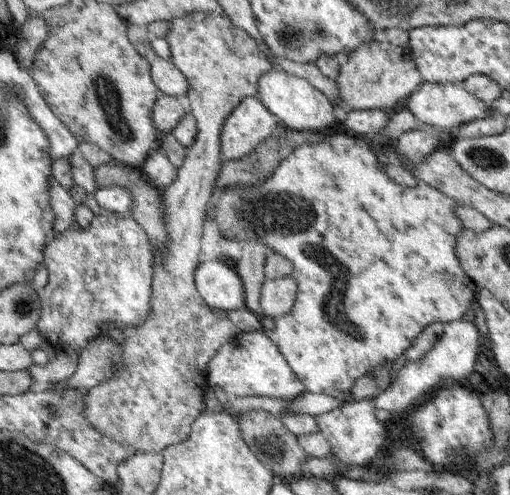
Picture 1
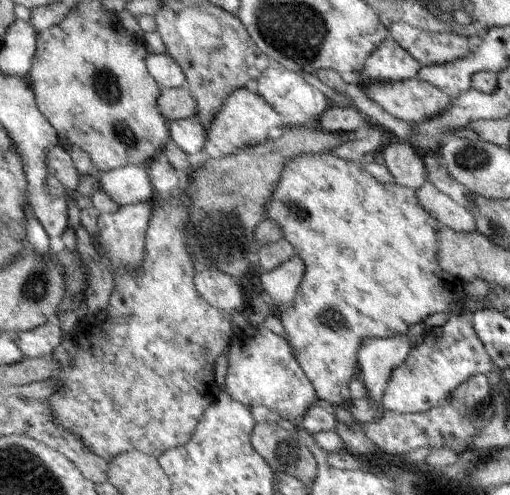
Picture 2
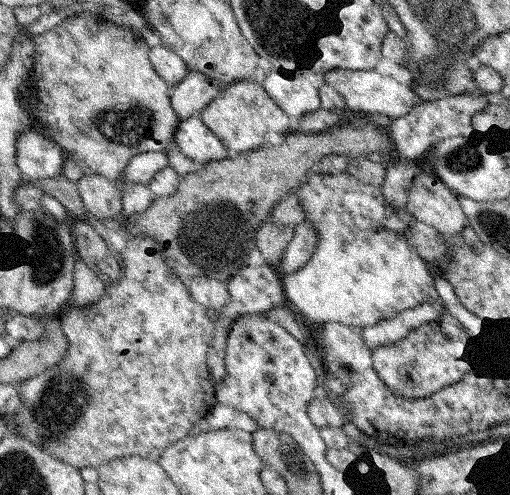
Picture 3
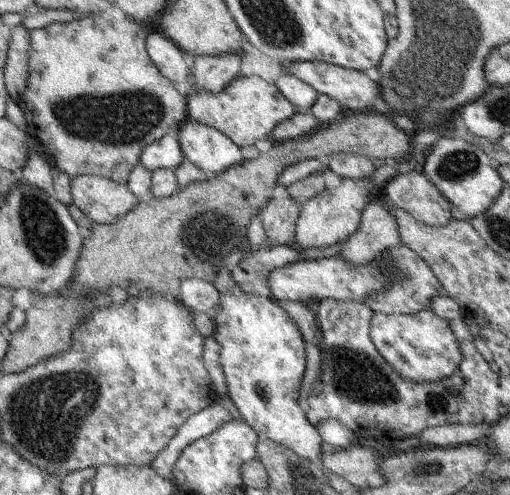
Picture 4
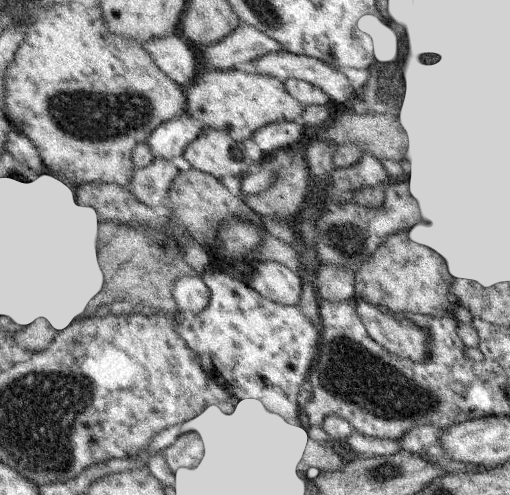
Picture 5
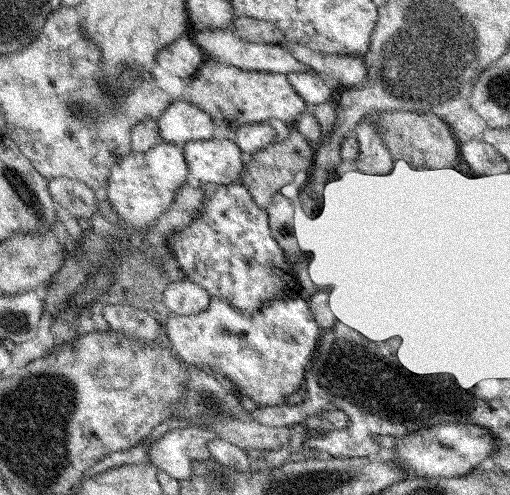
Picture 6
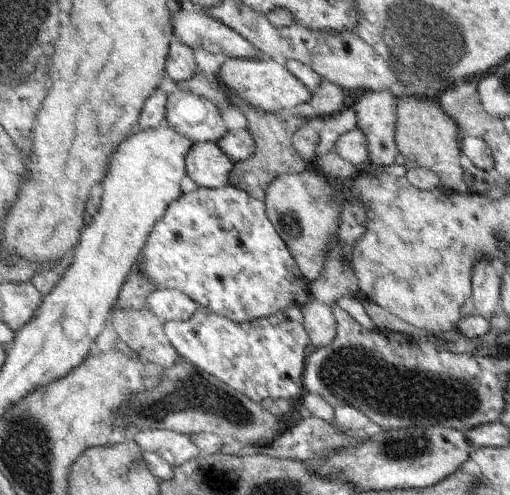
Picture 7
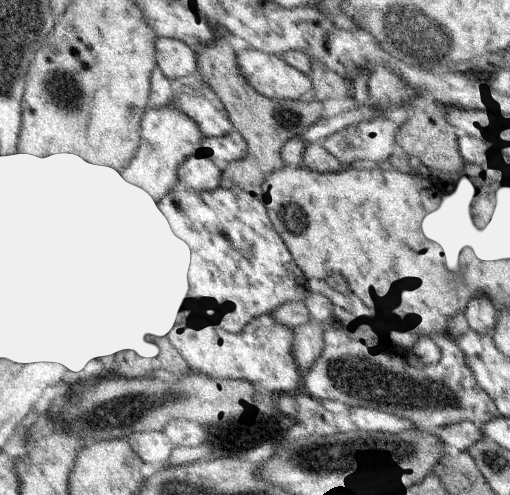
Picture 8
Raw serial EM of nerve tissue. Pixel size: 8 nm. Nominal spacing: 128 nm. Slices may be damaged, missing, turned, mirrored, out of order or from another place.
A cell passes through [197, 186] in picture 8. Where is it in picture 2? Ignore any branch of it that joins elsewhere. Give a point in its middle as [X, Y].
[189, 134]

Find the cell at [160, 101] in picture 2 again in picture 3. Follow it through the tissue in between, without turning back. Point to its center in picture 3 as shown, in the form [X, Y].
[187, 98]

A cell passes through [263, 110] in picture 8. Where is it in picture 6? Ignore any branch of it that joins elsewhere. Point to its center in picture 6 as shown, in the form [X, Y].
[286, 165]

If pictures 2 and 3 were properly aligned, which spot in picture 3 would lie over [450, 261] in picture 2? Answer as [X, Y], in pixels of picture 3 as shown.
[450, 261]

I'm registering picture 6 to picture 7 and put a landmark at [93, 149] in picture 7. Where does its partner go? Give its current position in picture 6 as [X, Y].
[93, 149]

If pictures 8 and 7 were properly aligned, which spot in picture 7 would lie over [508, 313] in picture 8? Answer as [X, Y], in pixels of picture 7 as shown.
[508, 313]

